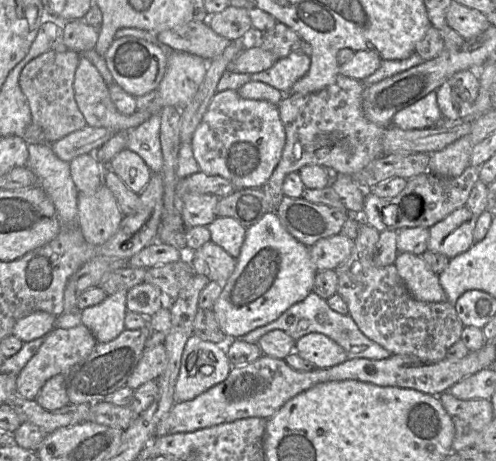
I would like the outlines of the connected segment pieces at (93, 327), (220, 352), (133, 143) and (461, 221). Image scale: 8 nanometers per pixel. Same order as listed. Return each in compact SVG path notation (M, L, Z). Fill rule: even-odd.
M120 290L99 304L80 311L82 324L92 332L97 342L109 342L125 329L127 293L128 290Z
M191 335L182 354L174 393L176 402L193 400L224 381L232 367L225 346Z
M155 114L129 131L127 148L145 161L152 173L161 173L163 156L160 143L161 116Z
M466 207L457 208L429 228L427 250L453 258L474 243L477 217Z

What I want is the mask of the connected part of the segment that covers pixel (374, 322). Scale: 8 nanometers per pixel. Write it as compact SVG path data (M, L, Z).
M361 221L351 254L334 269L338 277L337 294L347 304L349 315L359 330L392 355L415 356L425 362L441 361L446 357L448 349L460 339L464 325L458 318L454 305L448 301L422 302L415 300L405 287L394 264L379 267L373 263L374 248L379 240L379 234L377 229L365 221Z

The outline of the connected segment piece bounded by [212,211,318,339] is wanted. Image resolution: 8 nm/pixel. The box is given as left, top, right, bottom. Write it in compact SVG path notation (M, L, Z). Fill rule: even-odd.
M276 211L267 212L256 224L246 229L246 236L244 243L241 247L240 254L238 258L236 258L236 266L232 275L228 278L228 280L224 283L224 287L222 292L214 304L213 312L215 317L222 329L222 331L226 334L229 339L237 339L240 336L243 336L252 330L269 324L276 319L278 319L288 308L292 305L303 301L313 290L313 284L315 275L317 273L317 268L312 262L309 247L305 246L301 242L299 242L295 237L293 237L282 225Z

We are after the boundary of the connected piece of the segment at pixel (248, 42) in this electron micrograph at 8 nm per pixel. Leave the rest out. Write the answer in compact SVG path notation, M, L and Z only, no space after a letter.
M277 22L272 29L263 32L260 37L252 27L243 38L244 49L260 46L273 53L277 60L299 50L302 43L300 36L281 22Z

